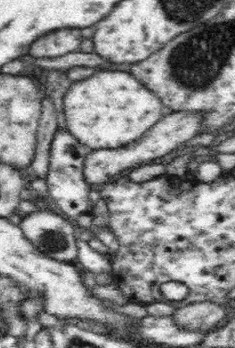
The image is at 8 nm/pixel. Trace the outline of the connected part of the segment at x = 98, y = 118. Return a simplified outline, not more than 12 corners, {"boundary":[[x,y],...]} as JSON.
{"boundary":[[98,70],[64,96],[91,150],[134,142],[162,102],[128,72]]}

